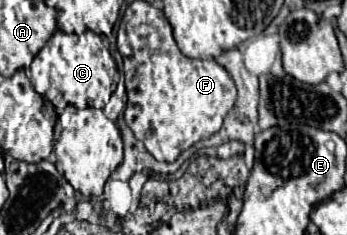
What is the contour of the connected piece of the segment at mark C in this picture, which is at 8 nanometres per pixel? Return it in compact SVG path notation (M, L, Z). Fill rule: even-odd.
M57 31L30 65L30 81L34 89L42 97L52 101L52 105L58 111L58 117L64 113L64 110L60 111L66 105L74 105L78 109L104 107L112 95L114 73L116 73L116 61L112 59L110 51L104 47L102 39L92 31L86 31L82 35L66 35L62 31ZM52 69L56 71L56 77L50 77L54 73Z

